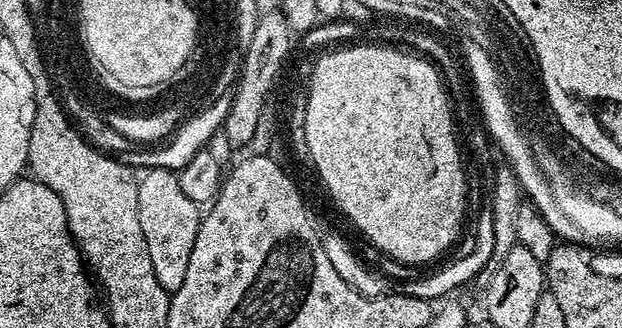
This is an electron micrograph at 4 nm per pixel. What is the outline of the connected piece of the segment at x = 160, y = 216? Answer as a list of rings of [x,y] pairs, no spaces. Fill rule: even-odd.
[[[167,168],[148,169],[138,179],[137,197],[139,198],[139,227],[143,230],[143,238],[147,238],[147,250],[151,254],[151,266],[155,270],[155,278],[159,278],[159,286],[163,290],[175,293],[183,286],[183,277],[187,275],[187,262],[191,258],[191,246],[195,246],[195,238],[199,234],[199,226],[203,219],[202,209],[183,190],[177,181],[177,172]]]

